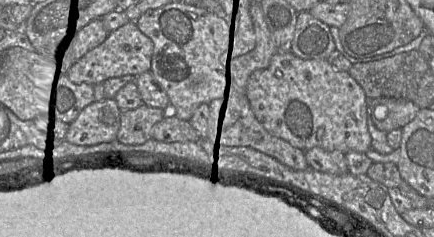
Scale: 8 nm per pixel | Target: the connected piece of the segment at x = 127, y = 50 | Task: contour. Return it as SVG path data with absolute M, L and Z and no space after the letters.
M129 21L111 31L103 43L82 56L73 74L80 81L92 84L99 84L109 78L123 75L138 76L147 71L151 72L152 54L152 40L139 29L136 21Z

